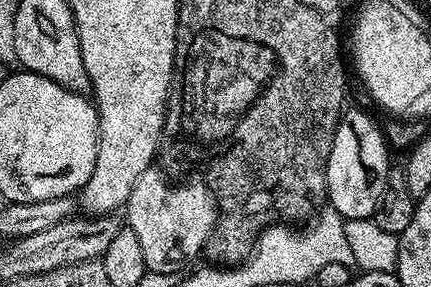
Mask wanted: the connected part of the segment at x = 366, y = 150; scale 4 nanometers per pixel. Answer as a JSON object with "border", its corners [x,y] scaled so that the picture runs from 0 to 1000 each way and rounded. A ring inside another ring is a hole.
{"border":[[[798,383],[773,477],[759,564],[759,686],[766,732],[810,763],[861,763],[898,662],[903,516],[882,432],[868,429],[842,387]]]}

